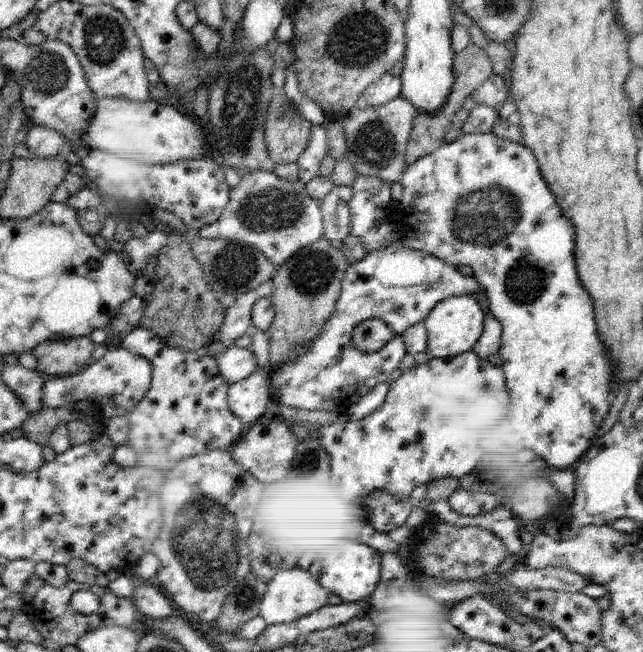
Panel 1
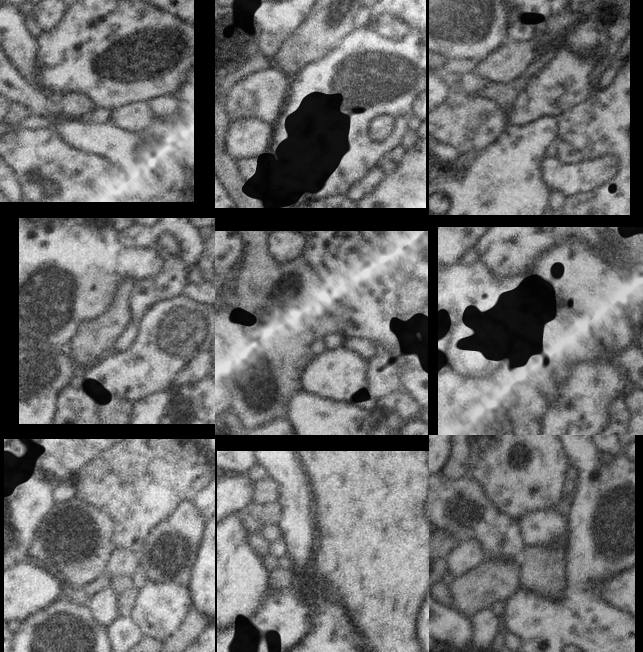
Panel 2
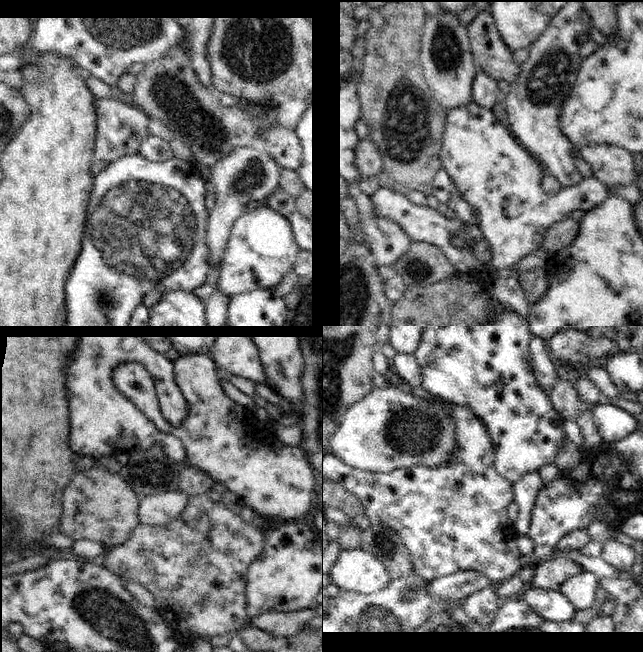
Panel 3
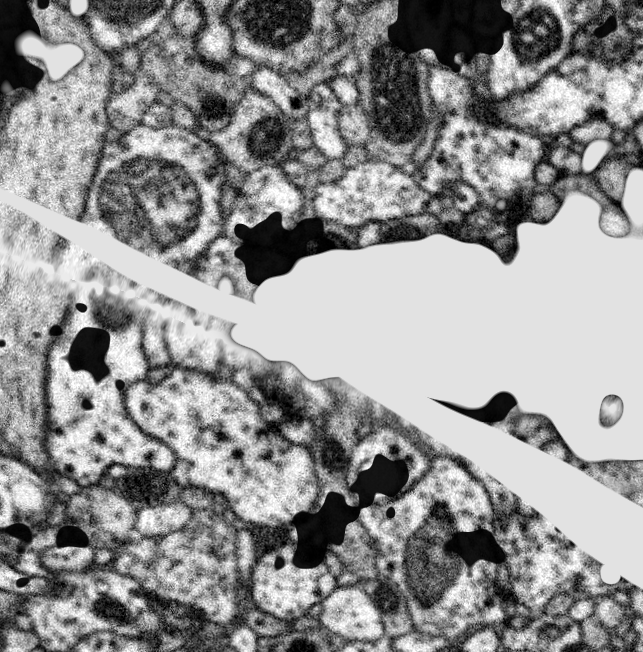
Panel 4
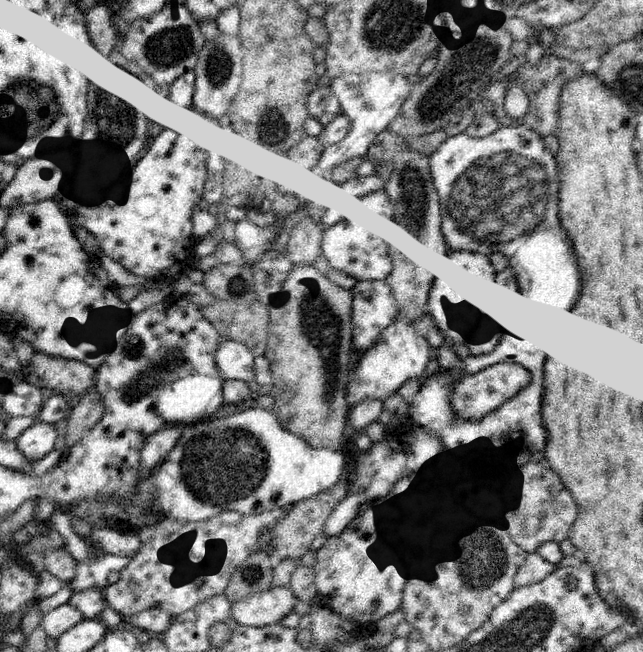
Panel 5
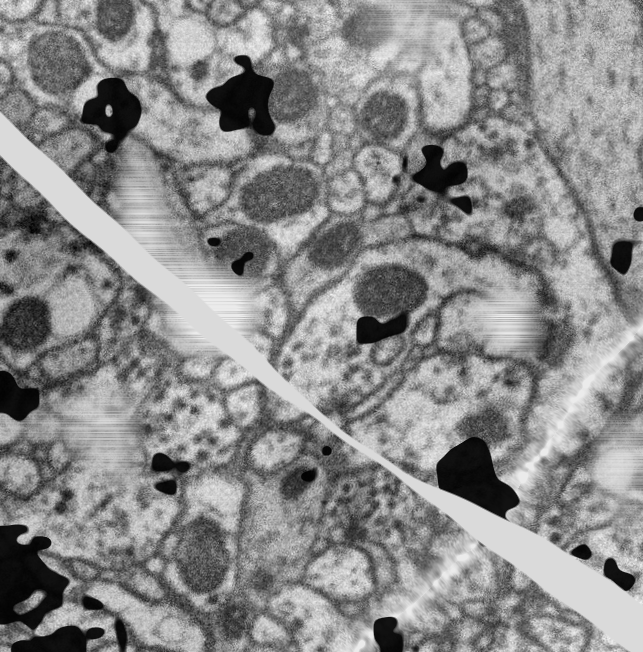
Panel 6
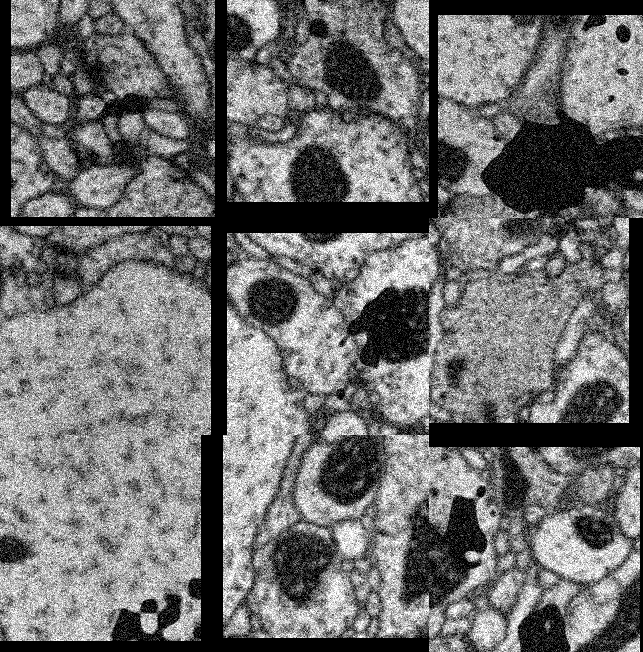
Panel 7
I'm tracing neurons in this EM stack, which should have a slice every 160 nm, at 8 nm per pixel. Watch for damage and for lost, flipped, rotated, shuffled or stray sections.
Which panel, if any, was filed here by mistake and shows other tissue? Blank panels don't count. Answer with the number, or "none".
7

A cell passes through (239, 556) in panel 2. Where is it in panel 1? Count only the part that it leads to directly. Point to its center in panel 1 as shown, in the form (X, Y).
(427, 78)

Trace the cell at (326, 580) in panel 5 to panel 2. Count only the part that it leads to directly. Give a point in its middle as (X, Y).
(339, 375)

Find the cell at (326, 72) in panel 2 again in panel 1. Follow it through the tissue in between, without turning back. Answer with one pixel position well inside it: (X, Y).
(398, 286)

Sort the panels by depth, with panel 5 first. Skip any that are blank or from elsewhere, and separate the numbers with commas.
5, 3, 4, 1, 6, 2

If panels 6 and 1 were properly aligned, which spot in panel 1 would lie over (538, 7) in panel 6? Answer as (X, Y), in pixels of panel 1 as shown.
(526, 21)

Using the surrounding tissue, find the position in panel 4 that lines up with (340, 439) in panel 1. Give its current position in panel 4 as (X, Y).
(306, 451)

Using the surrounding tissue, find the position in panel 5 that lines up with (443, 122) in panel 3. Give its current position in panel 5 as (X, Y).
(222, 111)

